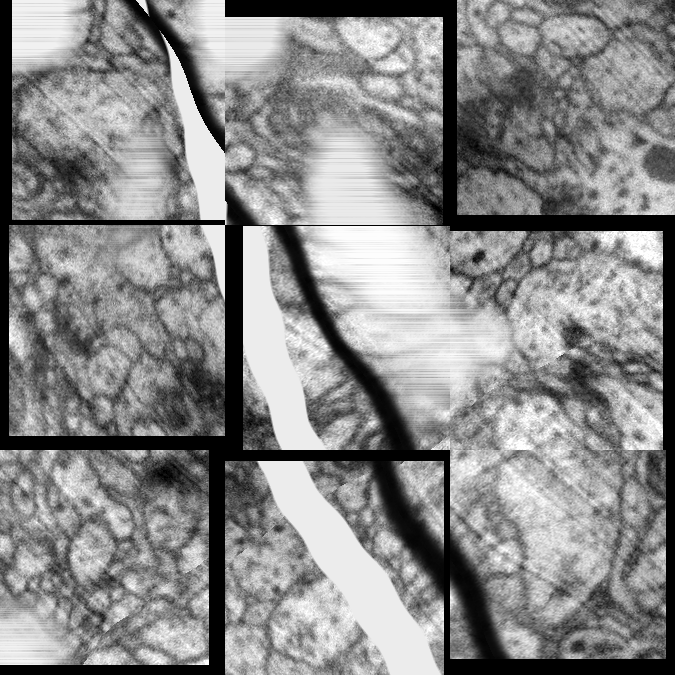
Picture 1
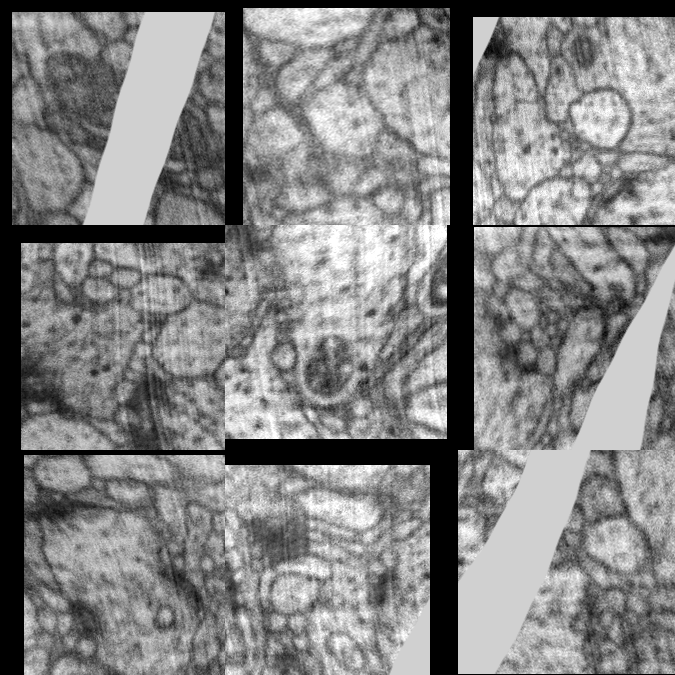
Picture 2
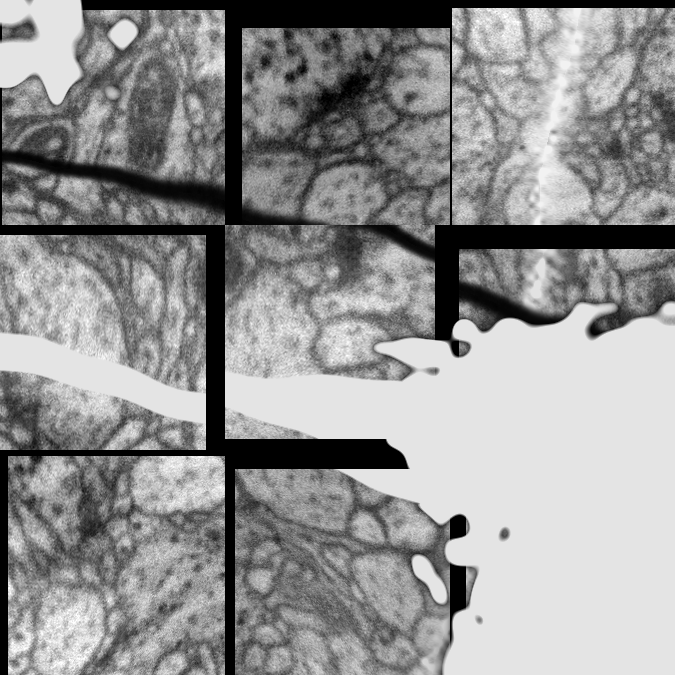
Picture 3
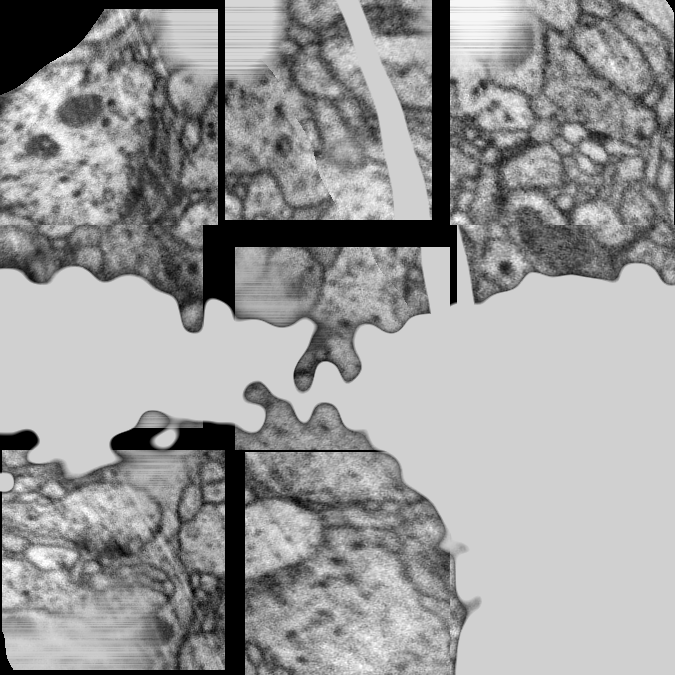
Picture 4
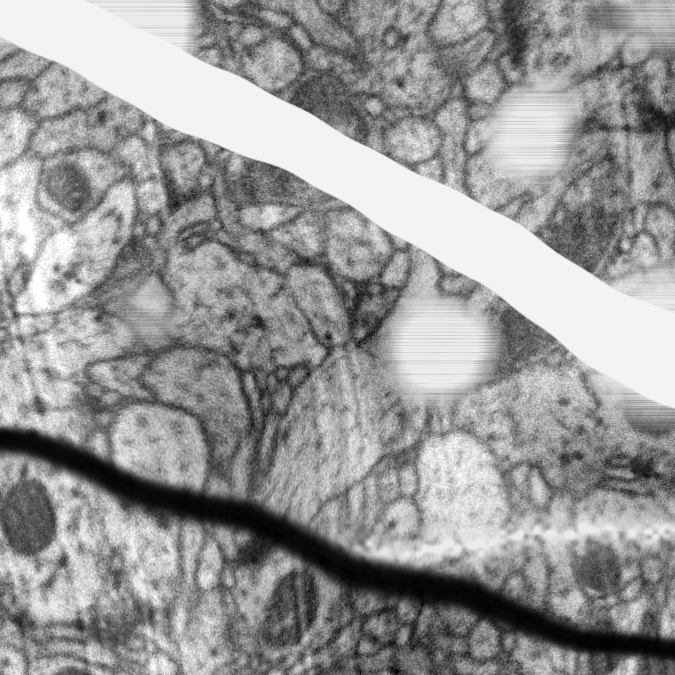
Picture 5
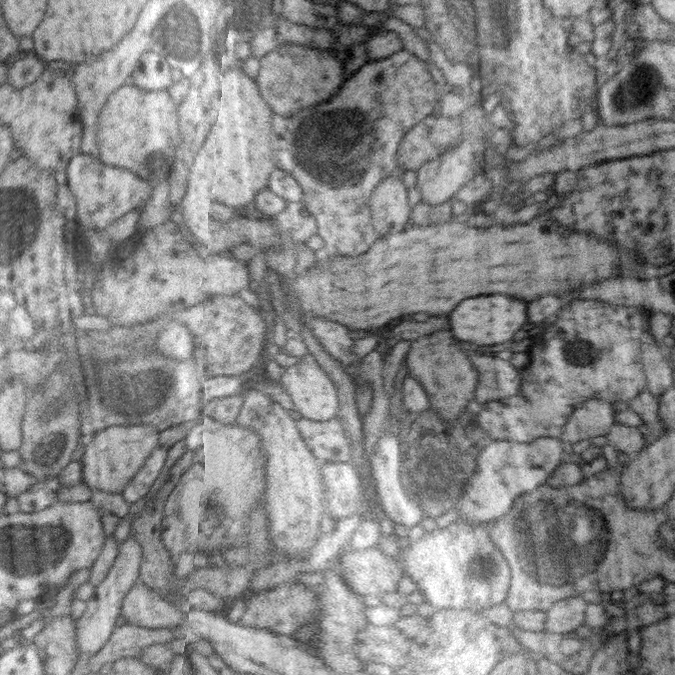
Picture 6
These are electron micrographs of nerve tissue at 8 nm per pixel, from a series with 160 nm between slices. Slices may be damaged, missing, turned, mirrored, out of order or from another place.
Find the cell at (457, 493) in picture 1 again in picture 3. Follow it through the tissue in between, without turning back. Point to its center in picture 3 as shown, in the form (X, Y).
(260, 203)

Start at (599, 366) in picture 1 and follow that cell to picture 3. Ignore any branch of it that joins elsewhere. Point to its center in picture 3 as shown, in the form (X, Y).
(78, 187)

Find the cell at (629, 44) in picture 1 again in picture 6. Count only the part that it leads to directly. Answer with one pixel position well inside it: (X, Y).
(147, 131)

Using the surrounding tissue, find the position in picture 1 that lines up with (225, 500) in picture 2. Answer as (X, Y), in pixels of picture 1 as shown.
(36, 264)

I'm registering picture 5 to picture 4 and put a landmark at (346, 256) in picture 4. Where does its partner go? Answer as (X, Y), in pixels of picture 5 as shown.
(177, 333)

